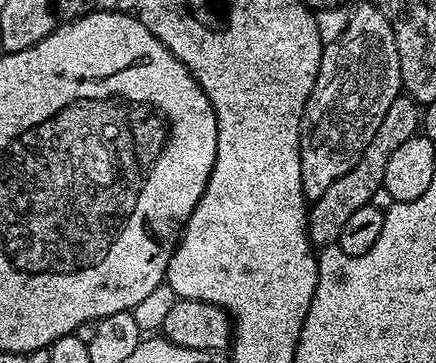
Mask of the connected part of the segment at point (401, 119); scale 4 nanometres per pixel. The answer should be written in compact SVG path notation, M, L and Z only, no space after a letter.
M399 93L392 101L392 105L388 105L384 121L380 121L380 129L376 129L372 141L366 143L360 161L356 161L356 165L352 165L348 173L336 177L336 181L332 181L332 185L328 185L328 189L324 189L324 193L320 193L320 197L309 204L306 228L311 244L315 248L333 247L337 244L340 233L344 233L344 224L351 219L352 213L368 205L372 193L376 193L376 189L384 186L388 161L392 158L392 153L396 153L396 149L400 149L404 141L415 138L419 131L420 104L409 95Z

